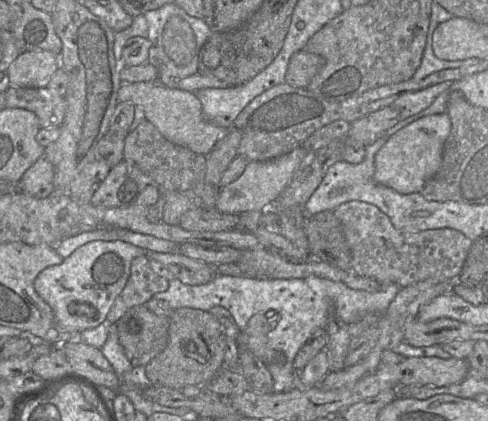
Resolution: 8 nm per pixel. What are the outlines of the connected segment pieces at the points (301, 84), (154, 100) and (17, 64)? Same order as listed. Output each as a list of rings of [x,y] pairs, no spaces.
[[[305,50],[296,52],[290,58],[285,82],[296,88],[306,88],[324,64],[320,55]]]
[[[159,81],[123,83],[118,91],[120,102],[131,102],[142,107],[146,120],[151,122],[168,141],[208,155],[216,143],[225,135],[223,128],[205,119],[200,100],[192,91],[169,88]]]
[[[22,52],[8,69],[10,87],[47,87],[60,67],[60,56],[52,52]]]

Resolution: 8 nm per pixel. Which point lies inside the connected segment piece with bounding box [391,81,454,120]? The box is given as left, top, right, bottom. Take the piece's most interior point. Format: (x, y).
(409, 103)

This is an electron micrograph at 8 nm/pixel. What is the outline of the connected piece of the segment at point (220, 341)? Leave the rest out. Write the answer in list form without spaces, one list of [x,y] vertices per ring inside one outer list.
[[[178,308],[169,316],[169,340],[166,348],[146,366],[146,376],[153,385],[182,390],[188,385],[203,385],[223,368],[226,332],[209,311]]]

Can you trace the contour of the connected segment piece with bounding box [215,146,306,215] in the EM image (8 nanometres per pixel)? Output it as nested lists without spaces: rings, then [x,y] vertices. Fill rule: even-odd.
[[[300,146],[291,152],[268,161],[250,161],[242,175],[221,188],[215,210],[225,214],[243,214],[249,211],[263,211],[273,206],[291,179],[297,166],[306,155]]]

